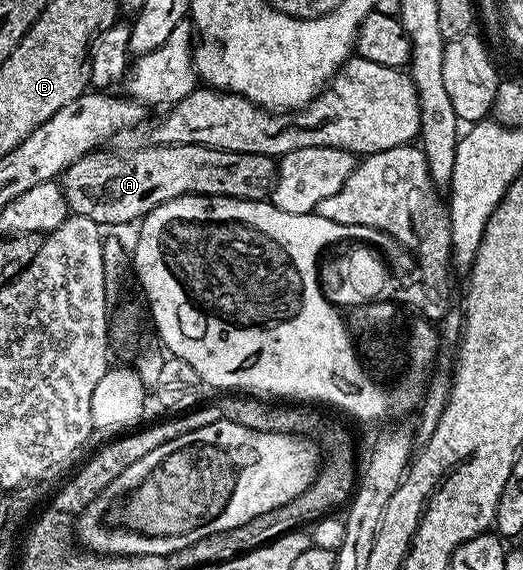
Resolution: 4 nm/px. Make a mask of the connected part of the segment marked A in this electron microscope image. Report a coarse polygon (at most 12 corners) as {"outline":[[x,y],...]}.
{"outline":[[96,149],[61,175],[76,215],[142,220],[183,195],[263,201],[272,156]]}

